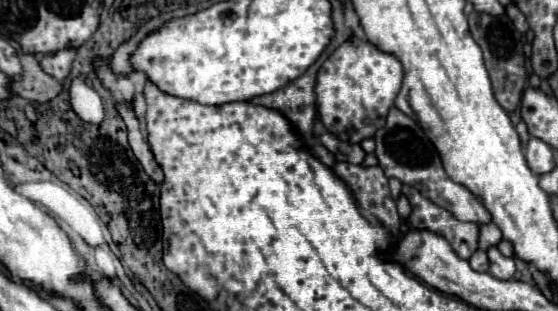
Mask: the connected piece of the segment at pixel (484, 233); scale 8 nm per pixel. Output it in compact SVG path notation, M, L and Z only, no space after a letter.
M488 222L488 224L480 226L480 246L484 246L484 248L496 246L500 242L500 238L502 238L502 234L500 234L496 224Z

